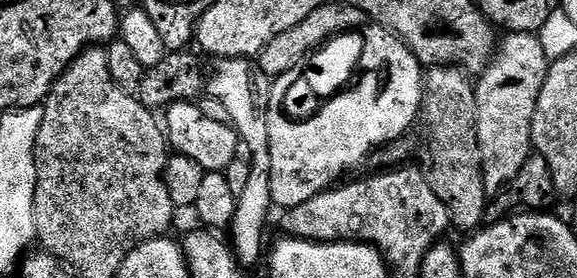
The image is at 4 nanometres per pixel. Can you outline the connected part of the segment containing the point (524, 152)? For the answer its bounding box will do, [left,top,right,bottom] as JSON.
[474,32,551,192]

